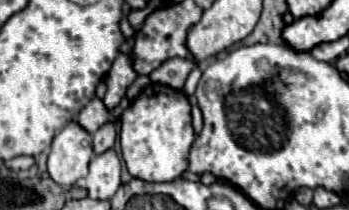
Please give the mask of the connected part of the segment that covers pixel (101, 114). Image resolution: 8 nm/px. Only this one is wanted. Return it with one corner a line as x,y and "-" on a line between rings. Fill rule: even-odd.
92,98
92,102
88,102
88,106
84,106
84,110
80,110
80,114
74,118
74,122
78,122
88,134
94,134
104,122
108,120
116,120
102,104
102,100

